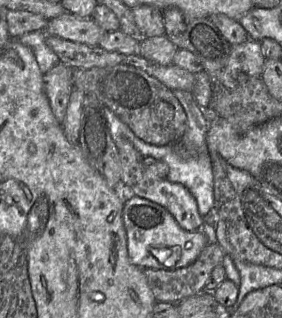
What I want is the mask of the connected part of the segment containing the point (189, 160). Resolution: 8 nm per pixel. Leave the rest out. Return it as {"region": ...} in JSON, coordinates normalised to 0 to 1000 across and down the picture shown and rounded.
{"region":[[[369,340],[369,362],[408,450],[415,440],[454,440],[507,494],[535,494],[596,519],[599,538],[589,563],[603,572],[642,579],[674,601],[695,626],[702,664],[716,682],[759,651],[755,531],[741,475],[727,475],[727,484],[716,484],[699,472],[667,472],[645,453],[596,453],[585,459],[525,453],[482,431],[465,406],[383,340]]]}

